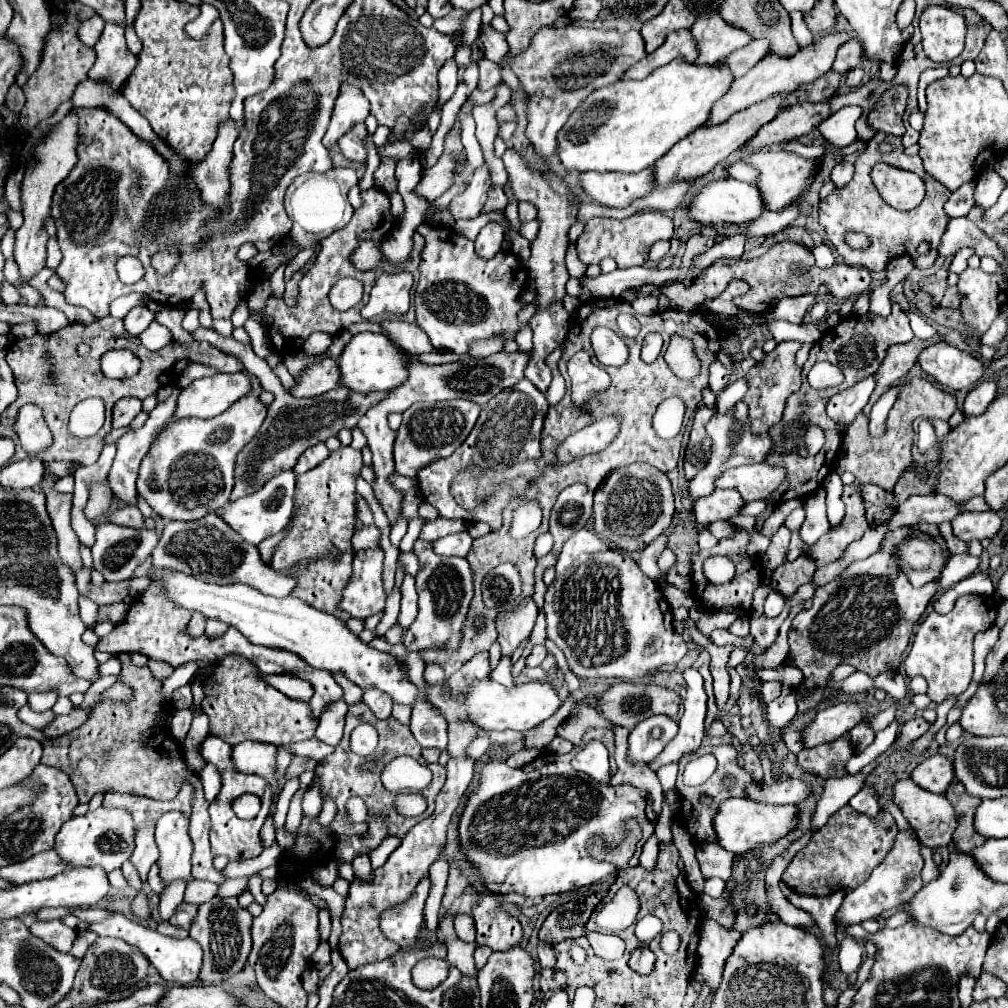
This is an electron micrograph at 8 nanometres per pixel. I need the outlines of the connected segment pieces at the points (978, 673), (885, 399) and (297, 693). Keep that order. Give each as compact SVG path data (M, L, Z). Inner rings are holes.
M992 626L986 632L976 634L974 638L974 671L972 680L982 680L982 674L985 670L986 654L992 650L992 646L996 644L996 640L1000 638L1000 628Z
M892 386L888 392L884 392L880 396L880 400L872 406L872 412L870 412L870 434L872 436L882 436L884 434L884 424L886 424L886 416L888 416L888 410L892 408L892 404L896 402L898 398L898 386Z
M272 674L272 676L264 676L264 680L272 684L276 690L280 690L282 694L290 696L292 700L310 700L312 698L312 686L298 676Z

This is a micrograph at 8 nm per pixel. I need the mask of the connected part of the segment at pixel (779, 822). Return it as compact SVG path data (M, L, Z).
M728 798L718 806L716 816L712 818L714 832L718 836L718 844L732 854L758 852L764 844L774 844L782 836L786 836L798 824L798 808L796 806L764 806L760 802L748 798Z

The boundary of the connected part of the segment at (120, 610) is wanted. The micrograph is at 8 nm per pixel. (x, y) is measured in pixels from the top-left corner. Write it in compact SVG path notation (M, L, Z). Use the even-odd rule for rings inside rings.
M114 602L114 604L106 604L106 606L100 606L98 608L98 620L94 622L94 626L102 620L110 620L114 626L120 624L124 620L124 604L122 602Z

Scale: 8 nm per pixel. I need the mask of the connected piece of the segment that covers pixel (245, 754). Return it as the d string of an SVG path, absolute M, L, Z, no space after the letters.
M240 742L232 746L232 758L240 772L258 774L276 788L276 746L264 742Z

